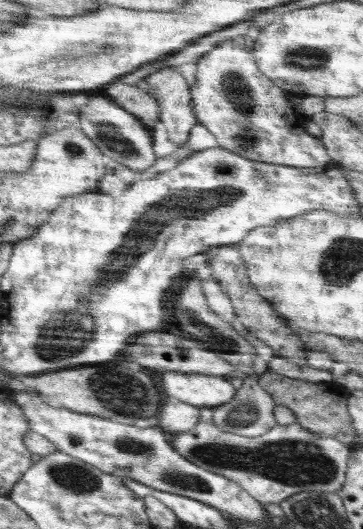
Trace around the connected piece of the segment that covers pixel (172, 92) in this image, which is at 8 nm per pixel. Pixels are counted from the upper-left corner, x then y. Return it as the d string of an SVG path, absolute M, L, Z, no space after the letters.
M173 66L163 67L143 80L147 85L146 92L157 101L160 121L167 129L169 140L182 146L198 122L191 104L190 89L181 70Z

